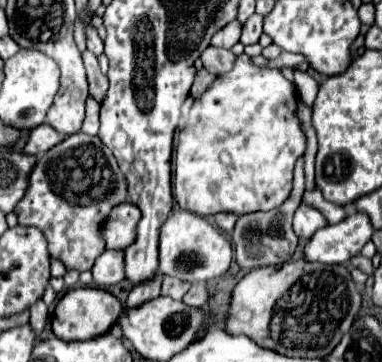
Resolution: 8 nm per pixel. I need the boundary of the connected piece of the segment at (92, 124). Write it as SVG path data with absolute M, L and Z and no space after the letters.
M89 96L87 98L87 116L85 116L85 122L81 128L83 132L97 134L97 130L99 130L99 108L101 108L101 104L93 96Z

